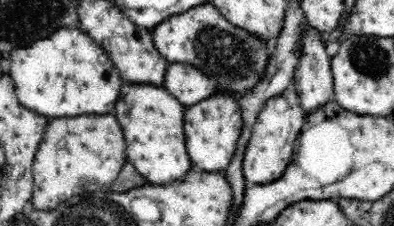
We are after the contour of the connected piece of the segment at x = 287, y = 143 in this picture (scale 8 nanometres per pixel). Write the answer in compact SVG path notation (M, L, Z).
M293 86L287 87L281 94L271 97L259 111L251 138L244 152L242 163L246 182L255 185L269 184L281 178L295 152L295 142L303 128L306 112L301 108L299 97Z

